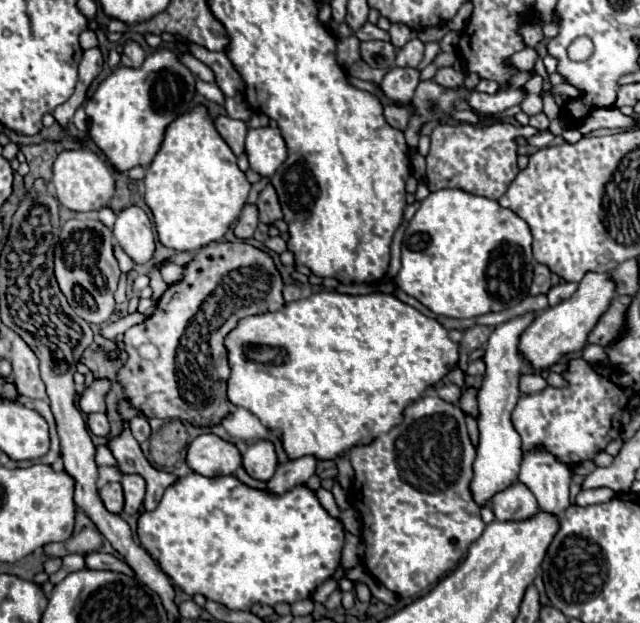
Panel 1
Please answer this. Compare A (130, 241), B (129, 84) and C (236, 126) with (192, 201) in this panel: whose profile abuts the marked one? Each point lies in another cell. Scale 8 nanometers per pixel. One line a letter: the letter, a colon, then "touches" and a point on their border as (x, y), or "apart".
A: touches (154, 230)
B: touches (165, 132)
C: touches (223, 139)

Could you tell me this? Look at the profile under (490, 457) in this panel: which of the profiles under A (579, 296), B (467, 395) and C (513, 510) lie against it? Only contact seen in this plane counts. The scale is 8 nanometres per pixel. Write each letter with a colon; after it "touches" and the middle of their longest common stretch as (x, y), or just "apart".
A: touches (520, 337)
B: touches (477, 402)
C: touches (502, 487)

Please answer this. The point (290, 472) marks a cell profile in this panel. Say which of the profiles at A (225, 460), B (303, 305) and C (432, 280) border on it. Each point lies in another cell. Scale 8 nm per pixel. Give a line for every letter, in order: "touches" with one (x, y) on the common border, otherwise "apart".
A: apart
B: touches (304, 455)
C: apart

